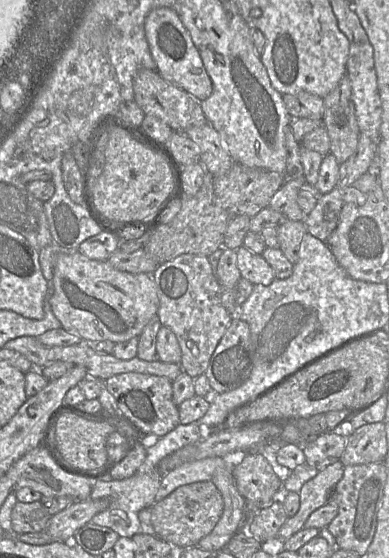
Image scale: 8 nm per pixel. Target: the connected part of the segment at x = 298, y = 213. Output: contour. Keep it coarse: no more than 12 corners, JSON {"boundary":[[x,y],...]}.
{"boundary":[[305,177],[286,179],[268,207],[286,220],[304,221],[297,198]]}

